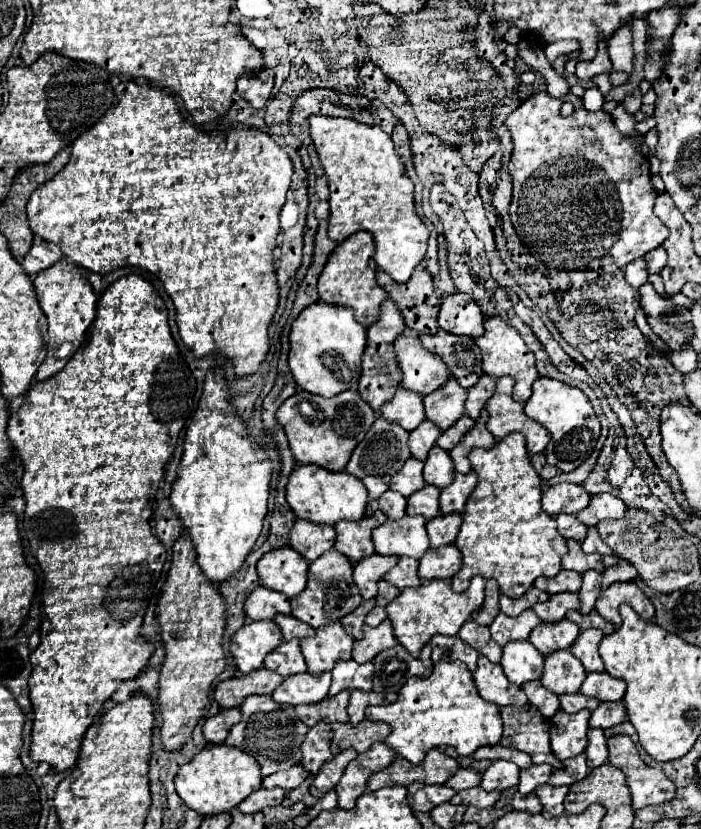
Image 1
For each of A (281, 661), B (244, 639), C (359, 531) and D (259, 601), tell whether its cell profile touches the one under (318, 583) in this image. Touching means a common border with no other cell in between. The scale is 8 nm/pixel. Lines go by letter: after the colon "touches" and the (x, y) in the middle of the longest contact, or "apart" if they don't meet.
A: apart
B: apart
C: touches (343, 554)
D: touches (290, 605)

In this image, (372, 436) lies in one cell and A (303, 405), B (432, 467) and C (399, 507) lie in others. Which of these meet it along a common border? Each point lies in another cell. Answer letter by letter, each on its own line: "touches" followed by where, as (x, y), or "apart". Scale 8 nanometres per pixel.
A: touches (359, 442)
B: apart
C: touches (381, 495)

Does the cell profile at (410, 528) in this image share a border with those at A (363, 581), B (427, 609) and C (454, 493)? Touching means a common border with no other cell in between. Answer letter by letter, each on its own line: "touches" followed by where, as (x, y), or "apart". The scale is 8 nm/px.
A: touches (386, 555)
B: apart
C: apart

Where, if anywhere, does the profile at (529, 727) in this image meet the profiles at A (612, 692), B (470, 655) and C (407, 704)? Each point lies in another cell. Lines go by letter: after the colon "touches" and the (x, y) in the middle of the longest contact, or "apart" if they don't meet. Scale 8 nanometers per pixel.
A: apart
B: apart
C: touches (502, 725)

